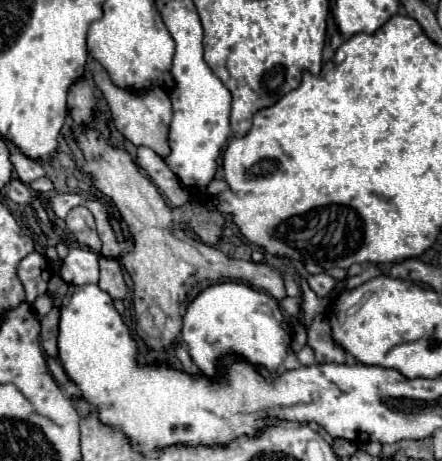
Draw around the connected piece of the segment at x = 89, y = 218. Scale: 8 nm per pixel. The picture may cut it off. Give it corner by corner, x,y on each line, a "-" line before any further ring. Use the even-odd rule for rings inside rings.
85,206
73,208
67,214
65,224
67,224
67,230
69,230
69,234
73,236
75,242
79,242
81,246
91,248
93,252
99,252
101,250
101,240
99,240
97,230
95,230
93,214

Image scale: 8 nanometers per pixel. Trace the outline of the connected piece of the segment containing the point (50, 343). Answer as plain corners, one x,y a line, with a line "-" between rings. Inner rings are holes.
53,306
51,312
41,320
41,342
47,356
57,358
57,330
59,328
59,308

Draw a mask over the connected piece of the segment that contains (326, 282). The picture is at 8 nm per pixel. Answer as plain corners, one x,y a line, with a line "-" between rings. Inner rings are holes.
313,274
307,278
309,288
317,294
317,296
327,296
331,292
331,288
335,286
335,280
329,274

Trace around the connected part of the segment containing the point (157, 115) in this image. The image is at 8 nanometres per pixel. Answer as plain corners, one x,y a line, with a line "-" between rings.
91,62
89,64
89,70
93,74
93,80
97,84
97,88
103,92
107,104
109,104
109,110
111,110
111,118
113,118
113,124
115,128
129,140
133,142
135,146
147,146
151,148
159,158
165,158
169,156
169,142
167,142
167,136
169,136
169,124
171,124
171,118
173,118
173,106
171,106
171,100
167,96
165,90
161,88
151,88
147,92
127,92
127,90
121,90
117,88
107,72
103,70
103,66
99,62

